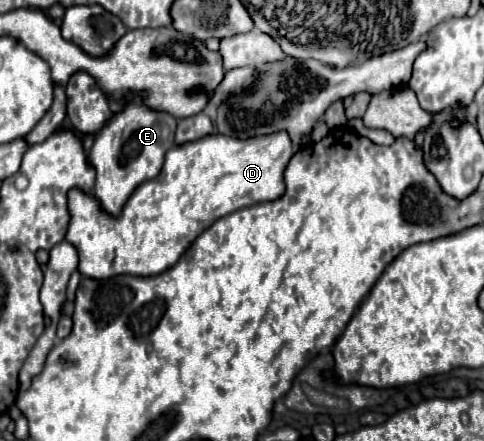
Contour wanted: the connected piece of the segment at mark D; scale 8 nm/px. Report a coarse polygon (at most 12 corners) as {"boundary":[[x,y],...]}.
{"boundary":[[285,130],[173,146],[117,218],[71,190],[97,280],[165,272],[215,220],[279,200]]}

